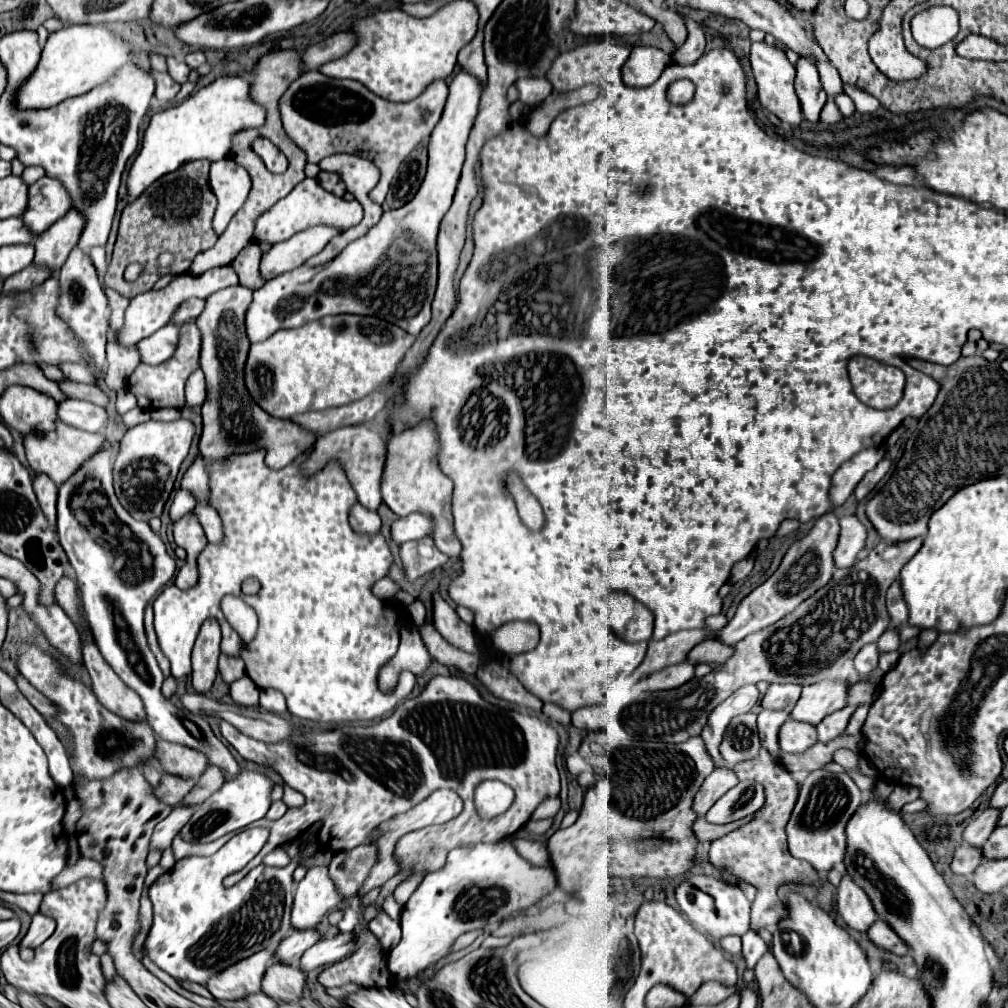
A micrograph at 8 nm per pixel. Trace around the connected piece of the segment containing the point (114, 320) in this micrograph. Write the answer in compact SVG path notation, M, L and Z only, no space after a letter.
M111 288L107 290L107 298L109 298L109 306L111 306L111 332L115 334L123 326L123 314L129 306L129 300Z

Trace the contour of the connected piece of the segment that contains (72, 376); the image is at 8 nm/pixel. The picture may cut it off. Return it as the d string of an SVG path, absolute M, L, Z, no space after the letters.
M69 362L69 364L59 364L59 370L61 370L69 380L85 382L85 384L97 384L95 378L91 376L91 372L89 372L85 366L81 366L81 364L73 364L73 362Z

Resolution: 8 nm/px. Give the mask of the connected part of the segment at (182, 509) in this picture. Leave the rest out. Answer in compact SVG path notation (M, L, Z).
M179 488L169 510L171 520L181 518L181 514L187 514L189 510L193 510L195 504L197 504L197 498L193 498L193 492L185 492L185 488Z

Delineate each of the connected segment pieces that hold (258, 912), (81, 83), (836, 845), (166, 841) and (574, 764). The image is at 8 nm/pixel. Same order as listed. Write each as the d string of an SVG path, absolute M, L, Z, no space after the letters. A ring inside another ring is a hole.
M199 856L183 858L151 884L153 926L145 942L149 958L161 970L173 978L199 984L205 984L237 960L261 950L273 950L289 936L293 870L297 868L295 862L287 868L257 866L233 888L225 888L215 882L215 872L211 866L203 866L203 860Z
M65 26L59 32L49 34L41 60L33 70L33 76L21 84L21 92L17 96L17 108L51 108L59 102L85 94L89 88L105 82L115 70L123 64L131 62L131 44L121 40L119 36L111 34L103 26Z
M827 770L809 772L801 784L797 804L787 824L787 844L795 858L803 858L817 872L827 872L845 856L845 824L861 806L863 792L849 774L833 774Z
M177 806L171 810L171 814L161 820L157 826L155 826L155 832L151 836L151 846L149 850L159 850L163 852L165 848L171 846L173 842L173 836L177 836L177 832L183 828L183 824L191 818L193 814L193 808L187 808L187 806Z
M571 754L571 756L567 756L567 760L565 760L565 764L567 764L567 770L577 778L581 772L587 772L587 770L591 770L591 766L579 756L579 754Z

